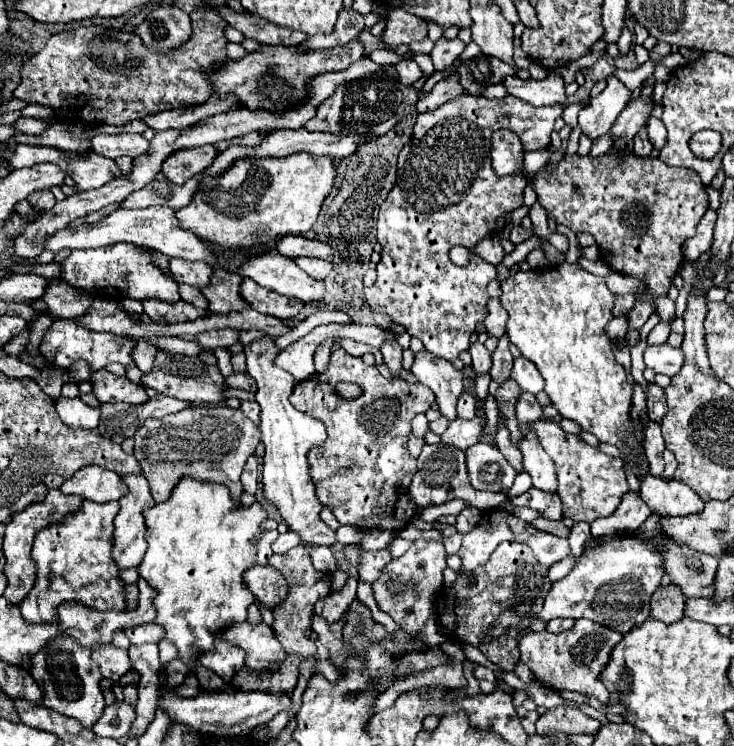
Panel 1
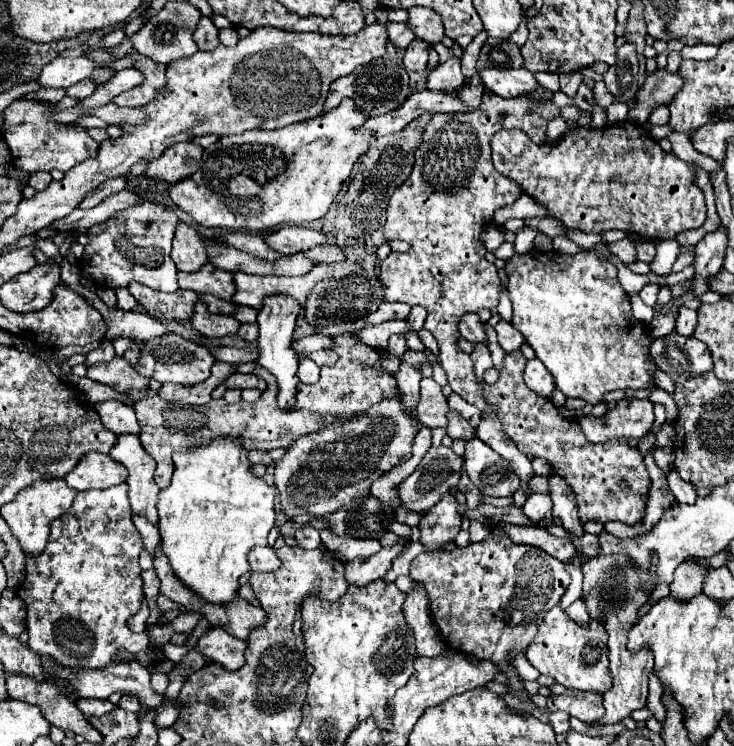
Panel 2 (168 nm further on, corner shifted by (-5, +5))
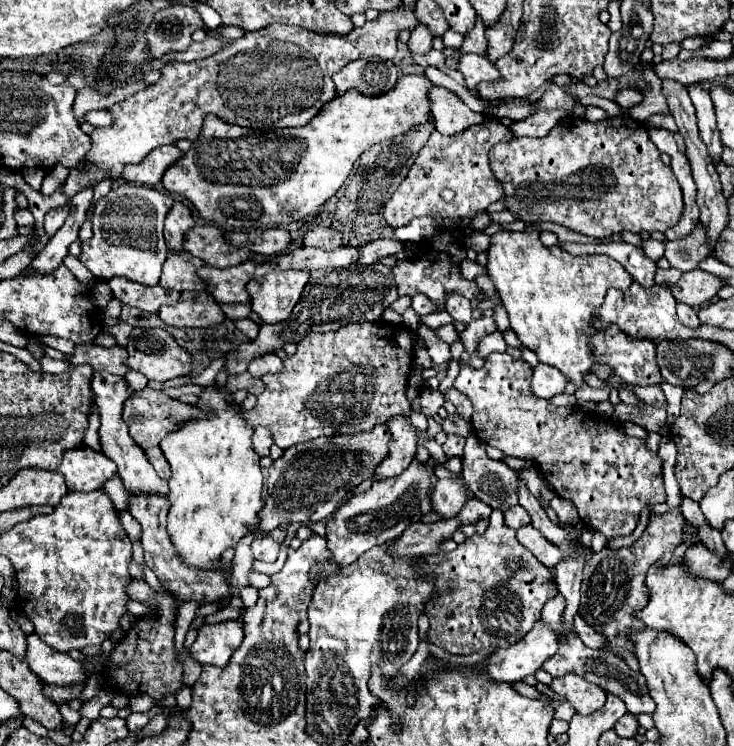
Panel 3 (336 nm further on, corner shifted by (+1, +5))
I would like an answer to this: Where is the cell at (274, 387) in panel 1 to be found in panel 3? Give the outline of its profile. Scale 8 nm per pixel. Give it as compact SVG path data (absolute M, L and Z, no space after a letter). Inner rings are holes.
M267 263L257 265L247 291L251 295L251 311L261 319L259 325L285 321L297 305L307 281L309 273L305 271L275 273Z

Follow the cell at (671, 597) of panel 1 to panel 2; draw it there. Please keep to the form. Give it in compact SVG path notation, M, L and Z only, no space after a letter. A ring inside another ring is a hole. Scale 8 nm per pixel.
M693 559L683 561L683 565L675 569L675 579L671 583L671 595L677 599L691 599L699 595L709 569L711 569L709 565L697 563Z

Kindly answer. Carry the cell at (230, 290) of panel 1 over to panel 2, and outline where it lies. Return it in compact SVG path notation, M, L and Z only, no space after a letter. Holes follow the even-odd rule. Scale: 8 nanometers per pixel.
M205 263L195 273L181 273L179 271L177 279L179 279L179 289L189 289L189 291L195 291L199 295L213 293L219 299L231 301L231 293L235 291L233 275L229 271L215 269L215 265L211 265L211 263Z

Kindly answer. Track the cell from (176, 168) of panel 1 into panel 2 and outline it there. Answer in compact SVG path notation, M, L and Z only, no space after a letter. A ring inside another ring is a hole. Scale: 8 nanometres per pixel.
M179 143L171 145L171 149L165 149L161 157L151 161L145 169L145 177L161 179L165 183L181 181L183 177L189 177L199 169L199 161L203 155L203 147L195 143Z

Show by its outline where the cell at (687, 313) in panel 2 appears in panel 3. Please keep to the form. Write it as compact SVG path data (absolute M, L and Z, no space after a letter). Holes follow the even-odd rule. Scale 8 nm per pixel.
M679 303L679 305L677 305L677 317L679 317L679 321L681 321L685 327L691 327L691 329L699 327L699 317L697 317L697 313L695 313L689 305L685 305L685 303Z

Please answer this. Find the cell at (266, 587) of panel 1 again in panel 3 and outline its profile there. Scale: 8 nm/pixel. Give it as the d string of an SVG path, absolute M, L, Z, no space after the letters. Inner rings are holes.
M265 537L265 539L255 539L253 545L253 557L259 559L259 561L265 561L265 563L275 563L277 561L277 555L279 555L279 543L275 543L271 537Z

